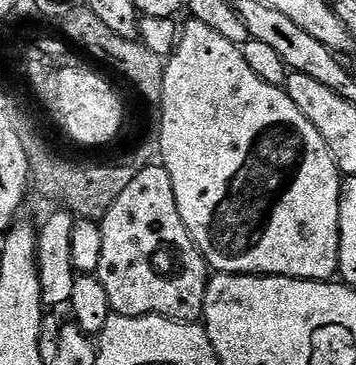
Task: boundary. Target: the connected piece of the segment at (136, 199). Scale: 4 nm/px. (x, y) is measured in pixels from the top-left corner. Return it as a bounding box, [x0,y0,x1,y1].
[95,165,210,322]

